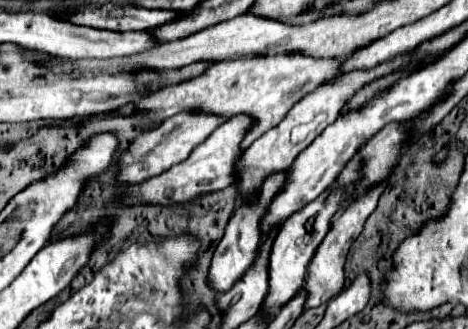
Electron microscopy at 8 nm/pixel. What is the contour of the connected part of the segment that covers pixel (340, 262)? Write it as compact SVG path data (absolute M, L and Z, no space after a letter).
M386 180L386 184L378 184L378 188L370 188L370 192L366 192L366 196L362 196L362 200L354 200L354 204L350 204L350 208L344 208L344 210L334 218L334 222L332 222L332 226L330 226L330 232L326 234L326 238L324 238L322 244L318 246L318 250L316 250L316 254L314 254L314 258L312 258L310 266L308 266L308 278L306 278L306 284L304 284L304 288L308 290L308 298L306 298L306 306L304 306L304 308L316 308L316 306L320 306L320 304L324 304L324 302L328 302L328 300L332 300L332 298L342 290L342 286L344 286L344 262L346 262L348 248L352 246L352 242L354 242L354 240L358 238L358 234L362 232L362 226L364 226L366 218L374 212L376 204L378 204L378 198L380 198L380 194L384 192L386 186L388 186L388 180Z

